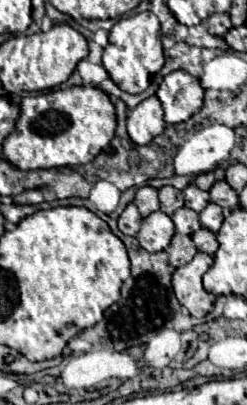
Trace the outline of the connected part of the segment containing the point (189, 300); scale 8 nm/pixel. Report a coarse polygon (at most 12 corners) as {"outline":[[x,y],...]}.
{"outline":[[198,252],[172,274],[178,302],[194,318],[212,310],[202,276],[212,266],[210,254]]}

